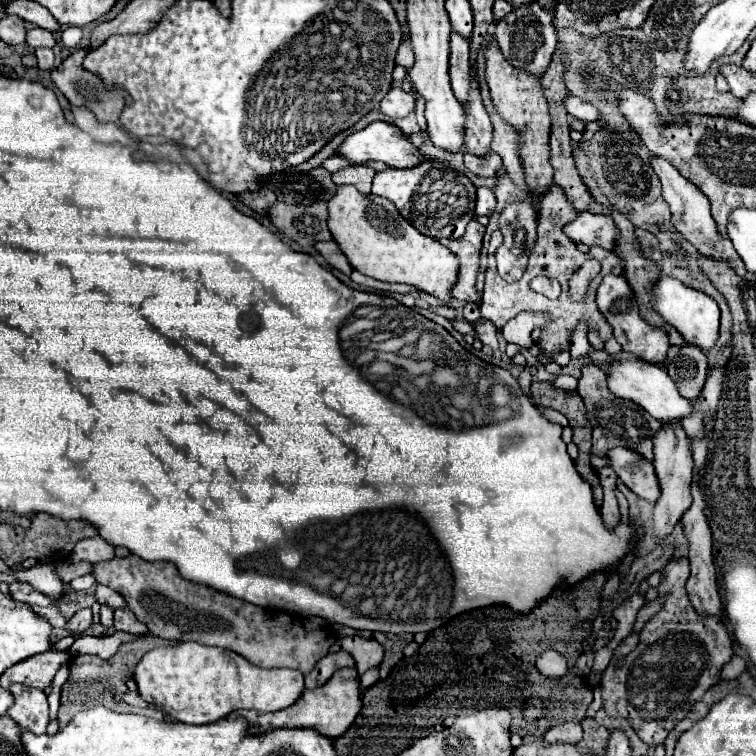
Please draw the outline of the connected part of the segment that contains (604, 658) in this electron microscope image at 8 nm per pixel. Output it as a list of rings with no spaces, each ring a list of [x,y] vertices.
[[[604,644],[602,648],[598,648],[596,650],[596,660],[594,660],[594,668],[592,670],[604,670],[606,666],[608,666],[608,662],[610,662],[610,658],[612,658],[612,650]]]

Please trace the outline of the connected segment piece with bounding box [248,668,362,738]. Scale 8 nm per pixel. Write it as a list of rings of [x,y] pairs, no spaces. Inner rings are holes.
[[[344,668],[344,670],[336,670],[332,680],[328,680],[328,684],[316,690],[304,690],[302,696],[292,706],[272,714],[260,714],[258,724],[250,724],[248,732],[264,734],[278,728],[310,728],[320,732],[322,736],[336,738],[350,728],[350,724],[360,712],[360,704],[362,702],[360,702],[360,688],[358,688],[358,672],[354,668]]]

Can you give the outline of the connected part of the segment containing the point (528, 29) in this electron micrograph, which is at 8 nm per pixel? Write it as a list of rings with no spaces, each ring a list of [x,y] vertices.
[[[524,4],[524,6],[514,8],[502,20],[498,20],[494,26],[494,38],[496,38],[502,54],[506,56],[506,60],[510,60],[512,64],[516,64],[528,72],[534,72],[536,76],[542,76],[546,66],[550,64],[552,52],[558,42],[552,18],[554,18],[554,14],[542,6]]]

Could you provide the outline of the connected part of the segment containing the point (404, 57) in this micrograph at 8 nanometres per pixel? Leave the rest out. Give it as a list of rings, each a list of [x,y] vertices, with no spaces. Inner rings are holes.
[[[406,38],[400,48],[398,48],[398,54],[396,54],[396,64],[404,66],[404,68],[412,68],[414,66],[414,50],[412,50],[412,42],[410,38]]]

